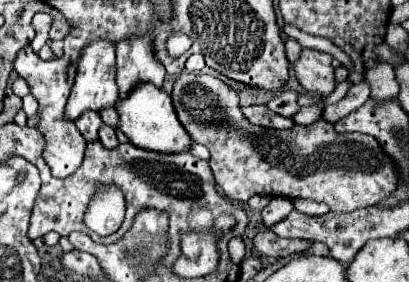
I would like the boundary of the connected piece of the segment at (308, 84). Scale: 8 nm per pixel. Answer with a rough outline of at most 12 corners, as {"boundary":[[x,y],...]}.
{"boundary":[[303,49],[293,63],[305,91],[335,89],[331,55]]}

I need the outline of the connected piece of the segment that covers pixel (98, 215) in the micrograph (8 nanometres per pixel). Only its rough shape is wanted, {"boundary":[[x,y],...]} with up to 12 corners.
{"boundary":[[99,189],[85,225],[99,235],[121,227],[125,215],[119,189]]}

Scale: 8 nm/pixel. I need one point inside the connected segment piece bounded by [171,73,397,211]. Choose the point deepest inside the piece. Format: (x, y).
(347, 172)

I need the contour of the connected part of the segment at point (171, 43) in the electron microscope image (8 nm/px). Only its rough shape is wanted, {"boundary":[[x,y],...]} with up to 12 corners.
{"boundary":[[175,33],[167,41],[171,57],[183,55],[191,41],[183,33]]}

